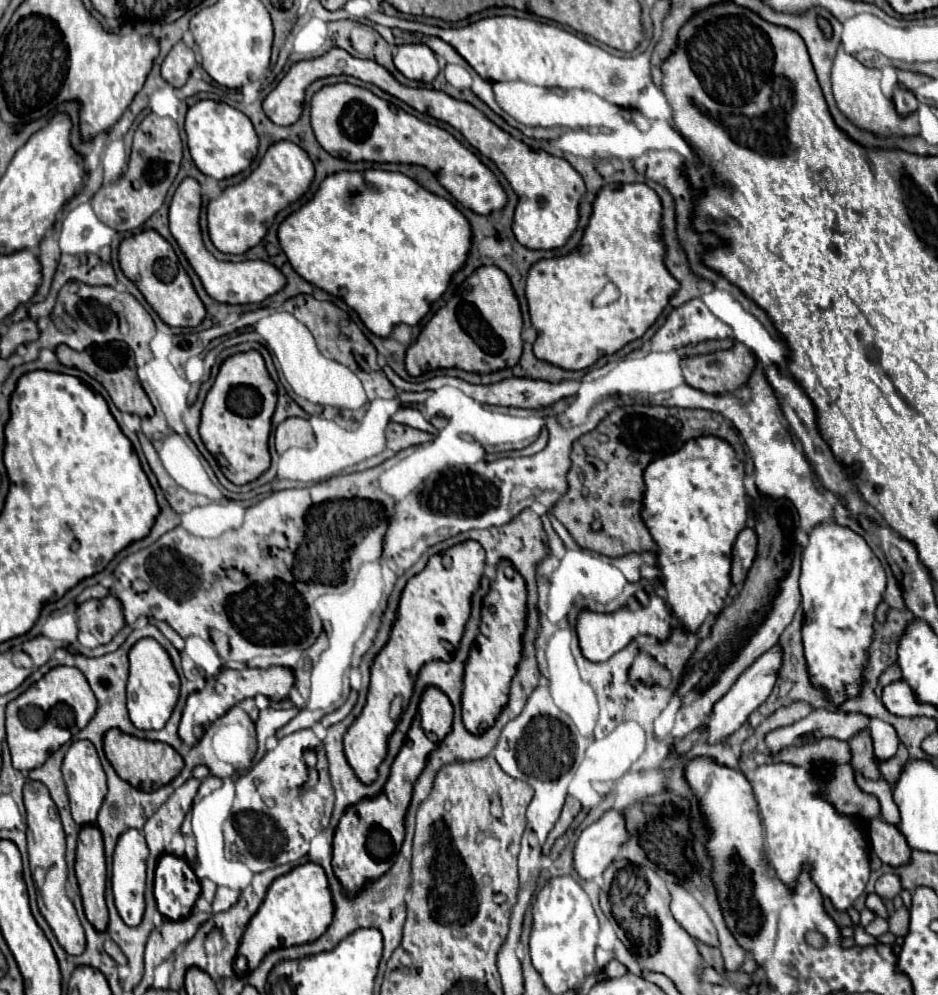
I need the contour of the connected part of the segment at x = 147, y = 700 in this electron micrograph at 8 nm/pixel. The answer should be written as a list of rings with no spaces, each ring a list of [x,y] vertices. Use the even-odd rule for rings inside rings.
[[[141,638],[129,650],[129,680],[127,680],[127,710],[131,722],[139,730],[161,730],[169,720],[179,698],[179,676],[165,648],[153,638]]]

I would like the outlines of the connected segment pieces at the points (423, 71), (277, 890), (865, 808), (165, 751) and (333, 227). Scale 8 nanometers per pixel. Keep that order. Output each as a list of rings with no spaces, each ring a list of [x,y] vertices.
[[[405,44],[397,48],[397,54],[393,56],[393,62],[397,70],[407,76],[409,80],[417,82],[433,82],[439,74],[439,64],[425,44]]]
[[[313,862],[301,864],[291,872],[273,880],[257,914],[245,926],[239,952],[247,958],[249,970],[253,970],[259,966],[263,956],[275,948],[317,940],[327,930],[331,920],[333,920],[333,896],[329,890],[325,870]]]
[[[851,764],[835,767],[831,780],[825,784],[825,794],[841,814],[879,818],[879,800],[857,786]]]
[[[111,728],[105,734],[103,748],[105,748],[105,756],[111,762],[111,766],[115,768],[115,772],[125,782],[129,782],[131,786],[145,790],[145,792],[151,792],[151,790],[157,790],[161,786],[169,784],[183,768],[183,758],[169,744],[141,740],[141,738],[135,738],[131,734],[121,732],[119,728]]]
[[[371,168],[371,170],[365,170],[363,174],[359,172],[337,172],[337,174],[331,174],[327,176],[319,190],[313,194],[313,198],[303,204],[299,210],[291,212],[279,226],[277,230],[277,236],[279,236],[279,244],[283,248],[283,252],[287,254],[293,270],[303,278],[307,280],[309,284],[333,294],[333,296],[339,296],[347,306],[351,306],[359,318],[363,320],[363,324],[377,336],[389,336],[391,334],[391,328],[397,326],[397,324],[409,324],[409,326],[415,326],[431,308],[431,304],[447,290],[447,284],[451,280],[451,276],[465,264],[467,260],[467,252],[471,248],[471,226],[467,222],[467,218],[445,198],[425,190],[421,184],[417,184],[415,180],[411,180],[409,176],[401,174],[401,172],[387,172],[387,170],[377,170],[377,168]]]

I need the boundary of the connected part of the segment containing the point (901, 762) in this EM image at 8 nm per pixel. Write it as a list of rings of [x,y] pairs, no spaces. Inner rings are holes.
[[[901,744],[901,746],[899,746],[899,750],[897,750],[897,754],[895,754],[893,758],[889,758],[889,760],[885,760],[885,762],[877,761],[880,763],[879,770],[881,770],[881,778],[883,778],[883,780],[887,780],[891,788],[897,784],[897,778],[899,778],[899,774],[903,772],[903,768],[905,768],[905,764],[907,764],[907,760],[909,760],[909,754],[907,754],[905,746]]]

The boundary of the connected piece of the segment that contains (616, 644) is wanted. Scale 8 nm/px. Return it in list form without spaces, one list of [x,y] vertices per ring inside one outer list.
[[[649,592],[649,602],[639,604],[637,608],[623,606],[611,614],[593,612],[589,608],[583,608],[577,614],[577,626],[575,628],[577,628],[579,646],[581,646],[583,656],[591,662],[603,662],[603,660],[609,660],[621,648],[625,648],[639,634],[651,634],[657,640],[665,640],[671,632],[671,610],[663,598],[659,598],[655,592]]]

